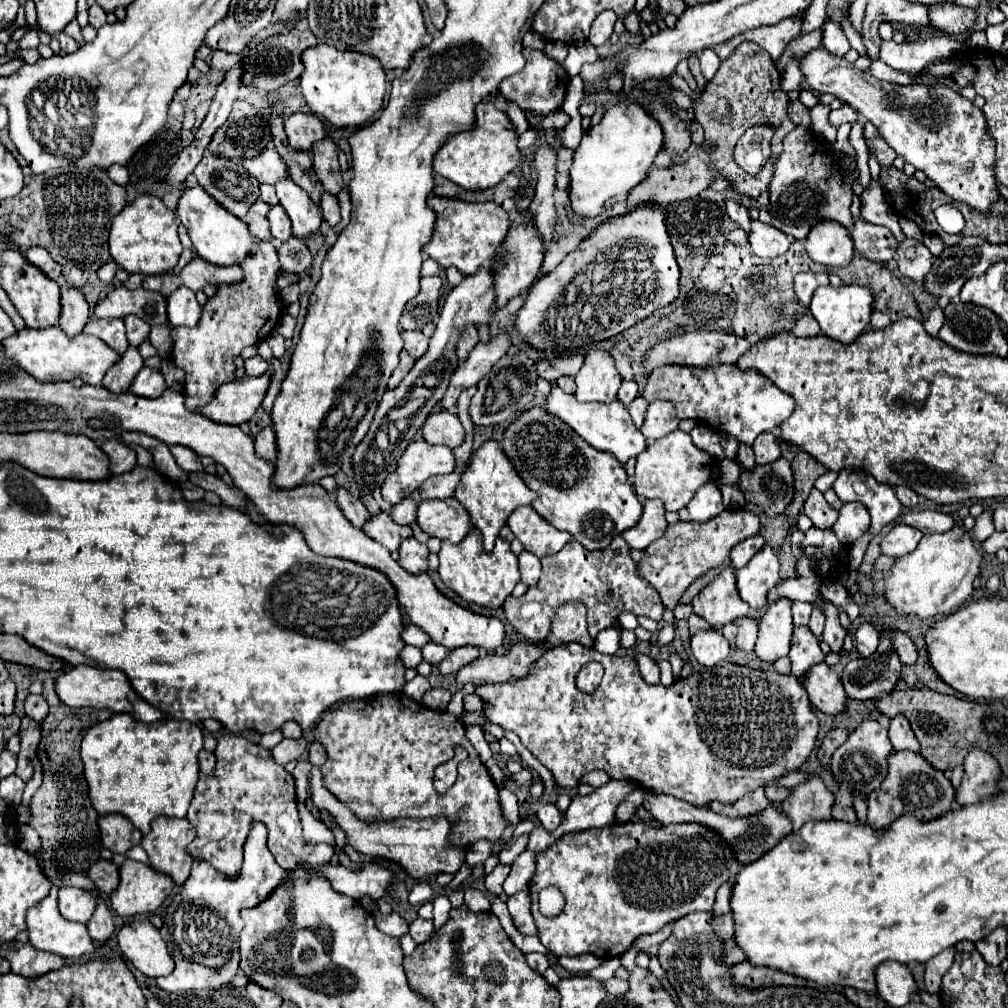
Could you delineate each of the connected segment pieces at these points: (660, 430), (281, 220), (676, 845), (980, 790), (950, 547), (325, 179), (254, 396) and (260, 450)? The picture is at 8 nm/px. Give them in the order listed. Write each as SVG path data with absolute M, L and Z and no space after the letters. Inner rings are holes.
M652 403L646 411L644 425L640 427L646 441L656 441L678 429L676 411L668 403Z
M274 205L274 207L270 209L270 213L268 213L268 219L270 219L270 231L272 231L274 239L278 239L278 241L290 239L292 227L290 227L290 219L288 219L284 207Z
M630 821L630 823L614 823L610 827L602 827L602 829L588 829L588 831L580 831L580 833L570 833L570 835L564 835L562 839L558 839L554 843L554 849L546 849L542 853L538 853L538 859L536 859L536 871L530 879L530 899L532 899L532 917L538 925L538 937L542 941L542 945L546 945L552 953L556 953L558 957L562 955L580 955L580 953L592 953L600 959L608 959L608 957L618 957L622 955L632 943L634 939L638 939L640 935L646 935L646 933L654 933L658 931L660 927L664 927L666 923L670 921L676 921L688 913L694 913L694 911L712 911L712 905L714 905L714 899L716 899L716 891L722 883L726 883L728 879L732 879L734 871L738 873L740 871L740 865L738 861L734 859L734 853L730 851L730 847L726 847L726 843L722 843L722 837L716 835L714 831L708 831L704 829L702 825L698 823L682 823L682 825L668 825L668 827L654 827L646 821ZM544 887L558 887L566 899L566 907L564 911L554 917L554 919L546 919L540 911L538 911L538 893L544 889Z
M970 751L964 761L964 777L956 789L960 805L978 803L998 791L996 781L1000 775L998 761L986 751Z
M952 527L946 533L924 535L922 541L918 543L916 551L896 559L890 573L884 577L882 597L888 605L892 605L892 609L902 611L902 615L914 615L918 619L950 615L950 613L954 613L956 607L962 607L970 601L972 591L974 591L972 583L974 583L974 577L980 573L980 563L982 563L982 551L978 551L974 541L968 537L968 533L964 533L962 527Z
M330 137L318 141L312 147L312 157L314 157L312 159L314 171L316 171L324 191L330 191L332 195L338 195L338 191L344 187L344 181L342 181L342 175L340 175L336 143Z
M264 373L260 377L240 377L230 383L224 383L218 389L218 395L212 403L202 407L202 415L212 419L214 423L224 425L242 425L252 419L256 409L266 397L272 373Z
M270 427L262 429L256 437L254 437L254 447L256 447L256 455L268 463L274 463L276 459L276 435Z

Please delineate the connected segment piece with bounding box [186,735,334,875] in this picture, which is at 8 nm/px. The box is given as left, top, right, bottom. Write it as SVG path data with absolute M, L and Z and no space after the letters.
M222 735L216 747L216 769L212 775L200 773L188 819L196 829L196 839L188 845L194 859L210 861L218 871L236 875L242 867L242 847L250 833L250 823L262 821L268 827L268 849L282 869L296 869L300 863L324 865L334 855L328 843L310 845L302 837L302 825L296 809L294 777L274 763L268 749L240 735Z

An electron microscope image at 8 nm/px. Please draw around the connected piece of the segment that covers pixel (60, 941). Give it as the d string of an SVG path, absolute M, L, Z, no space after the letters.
M52 887L52 891L34 907L30 907L30 911L26 913L26 931L28 931L28 939L30 945L40 949L40 951L48 951L48 953L56 953L60 957L66 959L82 959L82 957L92 957L96 955L98 947L94 945L94 941L88 935L86 925L80 923L70 923L68 919L62 919L60 911L58 911L58 899L56 899L58 887Z

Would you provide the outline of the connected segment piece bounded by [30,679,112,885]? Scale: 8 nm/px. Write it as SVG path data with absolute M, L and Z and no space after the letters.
M44 681L44 699L48 701L48 695L50 695L50 713L48 717L42 721L42 739L40 739L40 745L38 745L38 759L44 767L44 779L42 779L42 785L40 789L34 793L32 801L30 801L30 807L32 807L32 829L40 835L42 839L42 847L38 853L34 853L42 873L54 883L54 885L62 885L64 881L64 875L66 873L86 873L88 867L92 863L96 863L100 859L100 849L102 849L102 841L100 841L100 829L98 829L98 815L94 811L94 807L90 807L90 799L88 799L88 785L86 785L86 779L84 779L84 767L82 767L82 761L80 761L80 741L86 733L86 727L94 725L94 723L100 723L100 721L106 721L108 717L112 717L110 711L98 711L98 709L70 709L66 705L60 703L60 699L56 699L54 695L54 689L48 691L48 683L52 681Z

